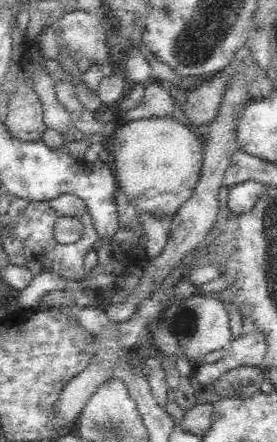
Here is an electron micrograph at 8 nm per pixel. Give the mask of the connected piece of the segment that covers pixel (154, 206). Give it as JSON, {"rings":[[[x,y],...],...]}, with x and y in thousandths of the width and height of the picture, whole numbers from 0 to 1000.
{"rings":[[[603,262],[480,271],[415,290],[401,321],[422,425],[437,425],[466,457],[502,471],[509,489],[632,489],[697,443],[726,407],[740,326],[682,285]]]}

